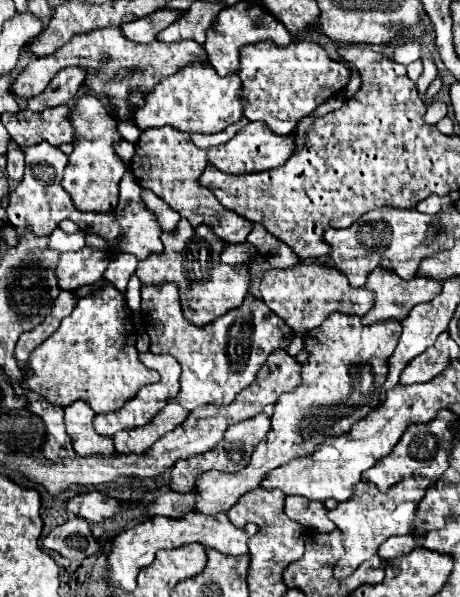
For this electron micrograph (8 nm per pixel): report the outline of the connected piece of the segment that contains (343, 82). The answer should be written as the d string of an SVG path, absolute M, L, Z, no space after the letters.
M295 40L285 48L273 42L259 42L241 50L239 78L243 82L241 94L249 102L245 116L251 122L265 122L275 134L291 134L303 116L309 116L319 104L347 86L351 70L345 66L345 60L331 60L315 42Z

